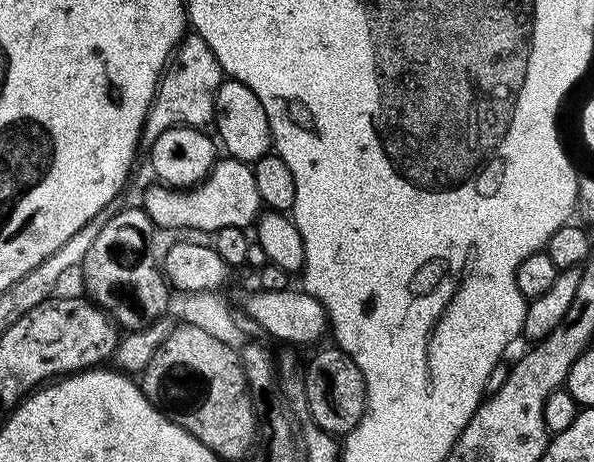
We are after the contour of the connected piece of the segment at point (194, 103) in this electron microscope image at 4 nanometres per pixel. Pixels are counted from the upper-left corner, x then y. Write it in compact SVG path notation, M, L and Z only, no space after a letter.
M194 34L184 35L172 52L163 75L159 77L159 87L155 89L155 98L143 123L142 143L150 146L170 128L210 129L215 122L215 95L224 79L224 70L217 62L217 54L209 50L209 42Z

